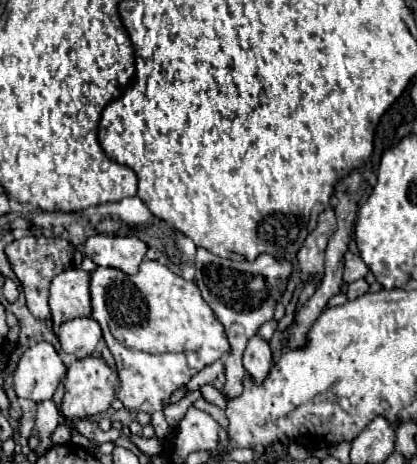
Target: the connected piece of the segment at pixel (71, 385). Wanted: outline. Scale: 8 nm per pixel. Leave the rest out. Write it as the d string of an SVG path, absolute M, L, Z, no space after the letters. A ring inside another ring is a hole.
M87 356L81 360L75 360L71 366L71 372L65 378L65 398L63 398L63 414L69 420L85 418L85 416L97 416L109 410L113 398L115 398L115 370L101 358L101 356Z

